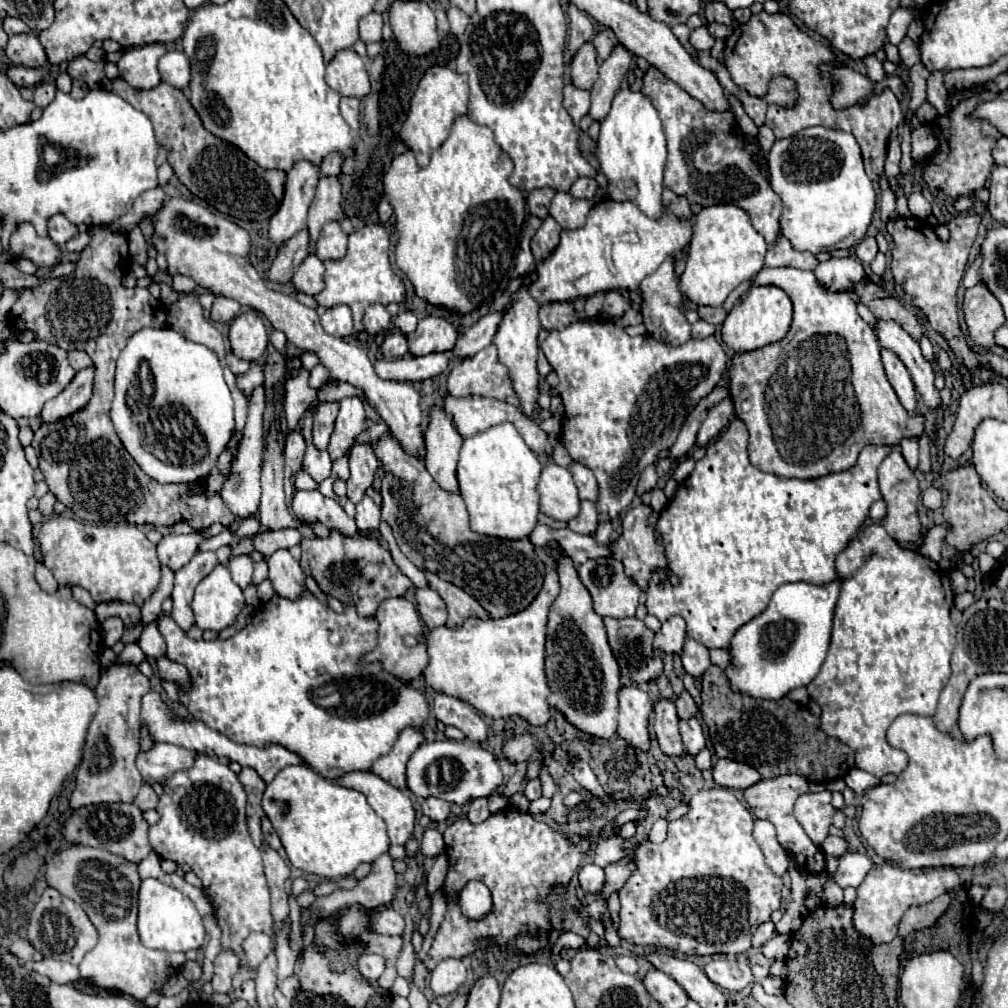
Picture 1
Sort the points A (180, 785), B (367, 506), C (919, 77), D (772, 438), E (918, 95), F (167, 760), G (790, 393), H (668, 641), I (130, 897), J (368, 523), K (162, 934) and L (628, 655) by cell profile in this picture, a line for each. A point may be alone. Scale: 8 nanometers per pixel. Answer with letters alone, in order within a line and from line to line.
A
B J
C E
D G
F
H
I
K
L

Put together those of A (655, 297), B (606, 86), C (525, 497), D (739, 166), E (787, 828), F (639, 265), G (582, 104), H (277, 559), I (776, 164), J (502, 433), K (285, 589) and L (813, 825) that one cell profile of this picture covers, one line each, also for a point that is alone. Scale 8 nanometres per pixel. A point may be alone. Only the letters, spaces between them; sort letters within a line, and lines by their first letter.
A
B
C J
D
E
F
G
H K
I
L

